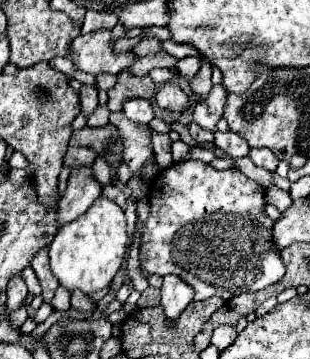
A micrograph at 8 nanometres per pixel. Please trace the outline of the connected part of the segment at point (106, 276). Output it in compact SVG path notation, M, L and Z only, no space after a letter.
M98 197L92 207L82 217L78 217L78 221L58 229L54 241L50 243L52 273L68 291L80 289L84 293L94 293L110 287L110 281L124 261L126 243L128 231L124 211L114 201Z

